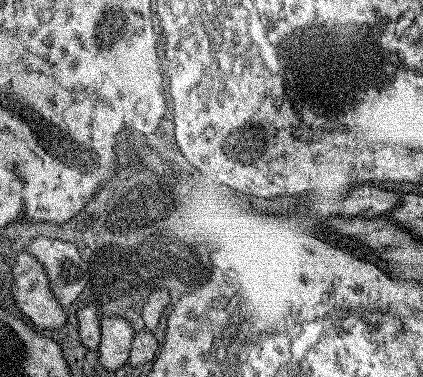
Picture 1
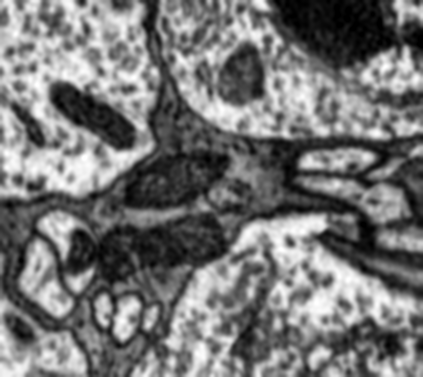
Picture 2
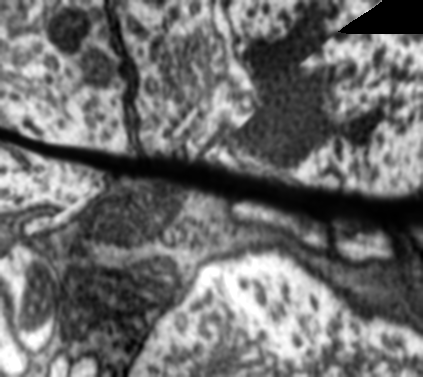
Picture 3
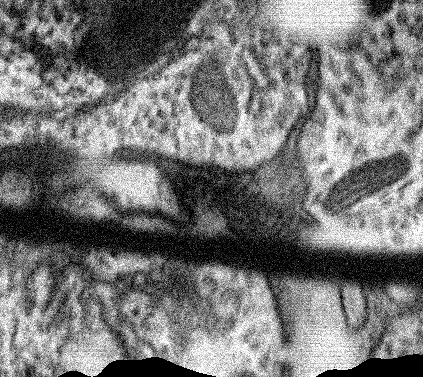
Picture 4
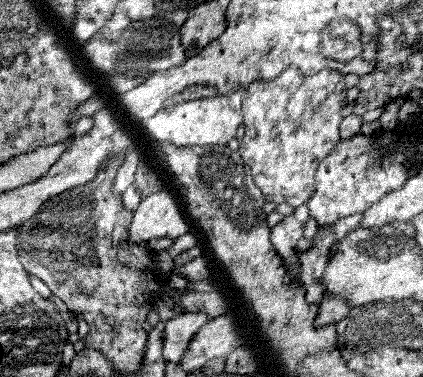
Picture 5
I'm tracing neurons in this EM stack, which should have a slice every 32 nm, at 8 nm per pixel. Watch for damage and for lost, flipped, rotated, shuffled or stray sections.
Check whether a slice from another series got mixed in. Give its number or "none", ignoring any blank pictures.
5

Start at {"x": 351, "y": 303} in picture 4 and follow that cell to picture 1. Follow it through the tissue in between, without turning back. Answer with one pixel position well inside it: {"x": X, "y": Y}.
{"x": 88, "y": 318}

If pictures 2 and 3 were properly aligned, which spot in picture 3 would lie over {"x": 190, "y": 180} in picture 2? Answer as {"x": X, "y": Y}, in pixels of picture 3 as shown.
{"x": 146, "y": 219}

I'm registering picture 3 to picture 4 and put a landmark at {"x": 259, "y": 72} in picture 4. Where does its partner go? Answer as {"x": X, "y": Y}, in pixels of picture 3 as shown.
{"x": 180, "y": 125}

